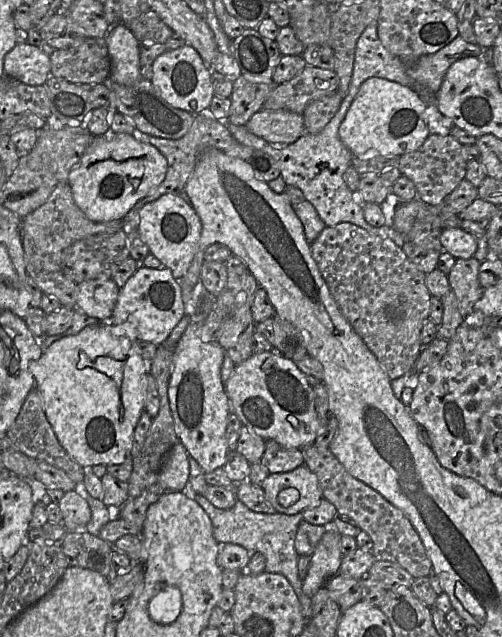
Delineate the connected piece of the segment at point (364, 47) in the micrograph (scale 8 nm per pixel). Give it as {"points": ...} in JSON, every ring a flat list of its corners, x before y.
{"points":[[372,21,359,36,356,49,351,83,346,95,355,98,361,84,370,77,382,77,398,82,414,90,427,104,436,104,436,96,441,87,443,78,449,67,457,60,464,57,477,57,483,49,478,44,465,41,460,35,449,44,432,54,422,55,412,64,405,64,401,59,390,53,379,39,377,21]]}

